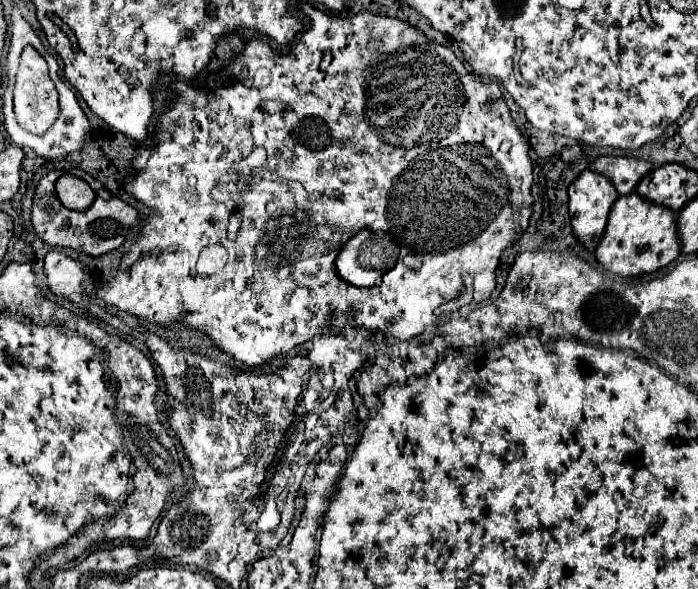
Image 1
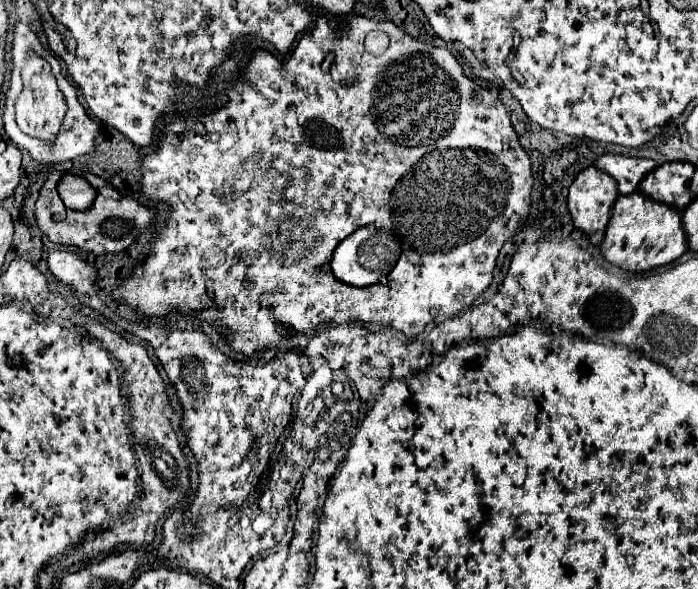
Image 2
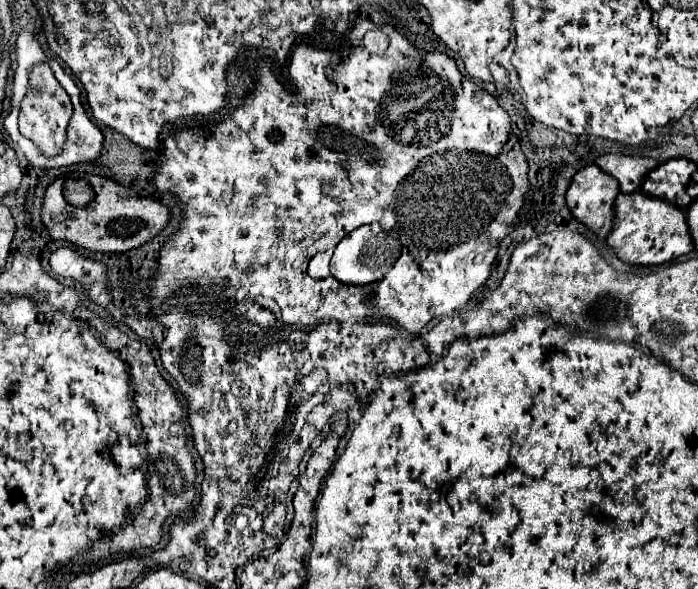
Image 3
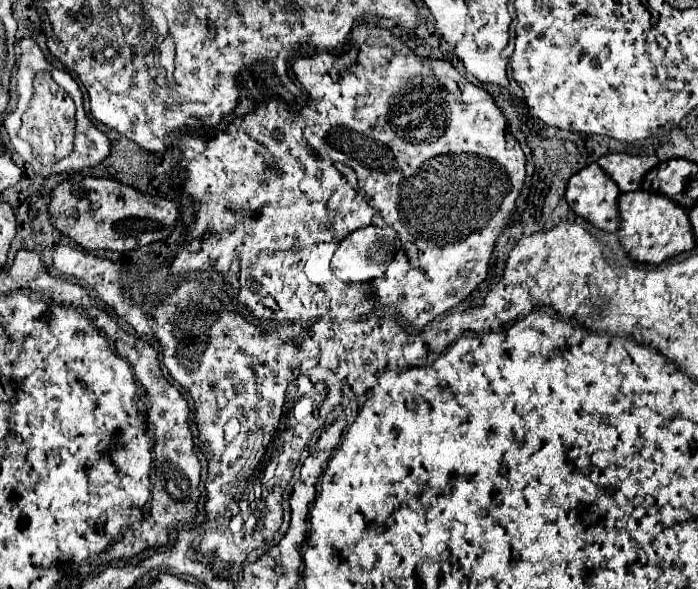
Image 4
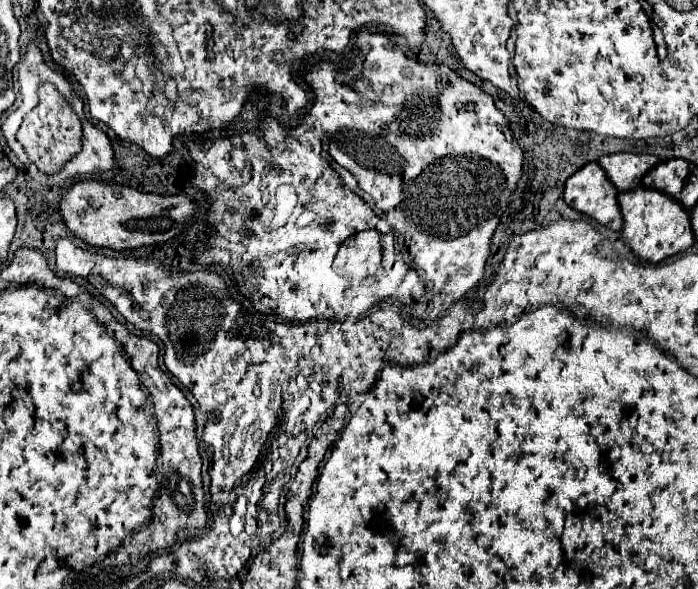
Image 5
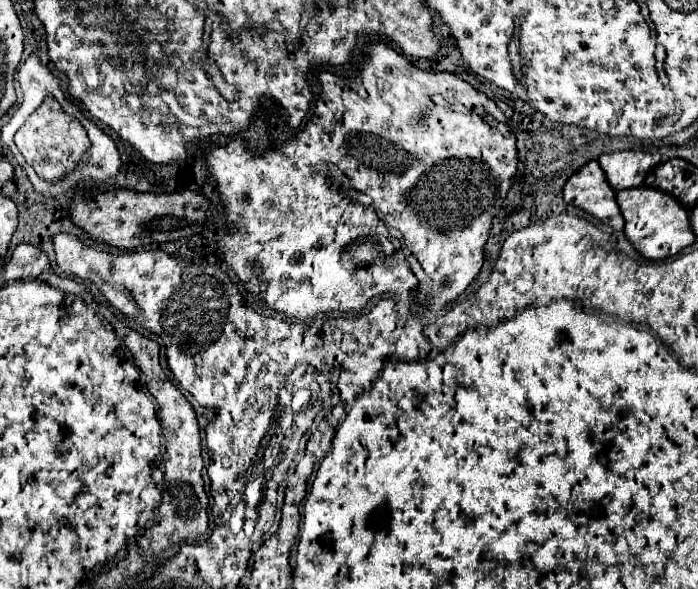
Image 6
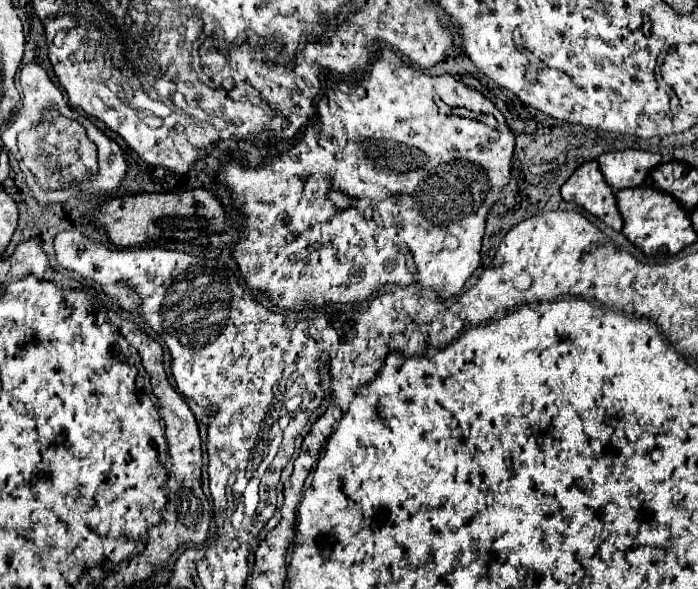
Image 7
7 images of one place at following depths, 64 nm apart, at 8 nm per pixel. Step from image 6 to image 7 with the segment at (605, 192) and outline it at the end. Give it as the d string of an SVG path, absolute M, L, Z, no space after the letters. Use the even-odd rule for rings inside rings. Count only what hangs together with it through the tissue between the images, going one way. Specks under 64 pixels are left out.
M596 160L582 164L562 186L562 198L582 206L614 230L622 230L622 216L616 208L612 188L604 182Z

